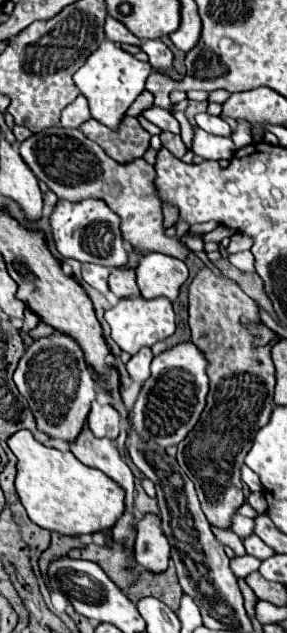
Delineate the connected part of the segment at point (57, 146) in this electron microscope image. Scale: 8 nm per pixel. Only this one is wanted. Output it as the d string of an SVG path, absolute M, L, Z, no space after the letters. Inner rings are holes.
M48 127L28 137L20 143L20 155L32 173L44 181L48 189L52 189L60 199L102 199L114 213L120 215L124 239L128 239L140 253L160 251L178 259L186 259L188 249L184 249L176 239L164 235L162 207L154 191L154 167L144 159L136 159L130 165L120 165L112 161L94 141L84 137L80 129L64 127Z

